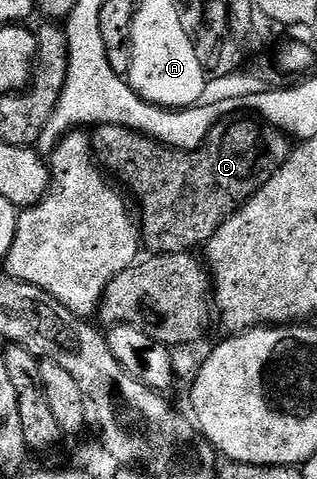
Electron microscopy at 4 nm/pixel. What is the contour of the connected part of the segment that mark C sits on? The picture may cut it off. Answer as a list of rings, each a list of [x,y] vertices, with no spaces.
[[[234,117],[229,121],[223,121],[216,124],[210,131],[210,138],[207,139],[201,147],[196,148],[195,151],[178,151],[174,147],[167,147],[165,143],[157,143],[154,139],[148,138],[147,135],[141,135],[138,131],[133,131],[132,129],[121,127],[120,125],[108,125],[107,123],[93,128],[92,146],[94,149],[94,158],[98,160],[102,170],[113,176],[113,178],[129,192],[132,199],[132,194],[134,194],[135,200],[133,199],[133,202],[136,204],[136,207],[136,202],[138,202],[138,207],[142,210],[142,219],[140,215],[141,242],[145,244],[145,246],[147,243],[147,245],[151,247],[149,249],[151,252],[159,255],[167,255],[168,253],[184,253],[185,251],[193,252],[195,249],[201,248],[203,245],[209,243],[211,237],[216,233],[216,229],[220,229],[220,225],[224,225],[224,221],[231,219],[231,217],[234,216],[236,212],[238,212],[240,208],[242,208],[243,205],[245,205],[246,202],[248,202],[248,200],[250,200],[250,198],[252,198],[252,196],[287,163],[290,159],[292,150],[292,139],[286,132],[278,130],[277,127],[270,126],[269,123],[261,122],[257,118]]]

